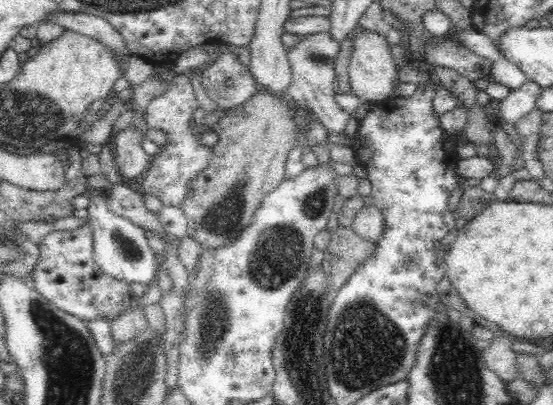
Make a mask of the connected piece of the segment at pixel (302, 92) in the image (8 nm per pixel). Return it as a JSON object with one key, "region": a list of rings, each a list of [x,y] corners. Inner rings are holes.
{"region":[[[316,33],[300,37],[300,43],[292,49],[287,49],[291,69],[291,84],[286,89],[286,95],[296,103],[297,107],[310,109],[322,122],[329,133],[344,135],[346,124],[353,116],[341,108],[334,100],[334,60],[340,51],[340,43],[334,41],[330,33]]]}

